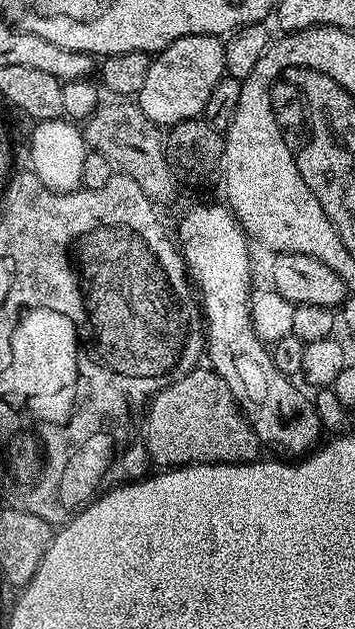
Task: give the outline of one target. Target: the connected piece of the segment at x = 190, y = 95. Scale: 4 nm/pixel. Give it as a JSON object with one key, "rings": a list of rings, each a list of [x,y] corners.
{"rings":[[[216,34],[180,36],[168,48],[158,51],[150,60],[144,88],[136,95],[136,104],[159,128],[171,128],[182,121],[205,115],[212,88],[226,74],[226,43]]]}

